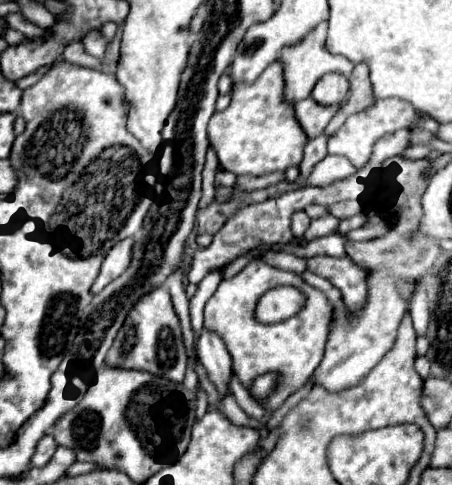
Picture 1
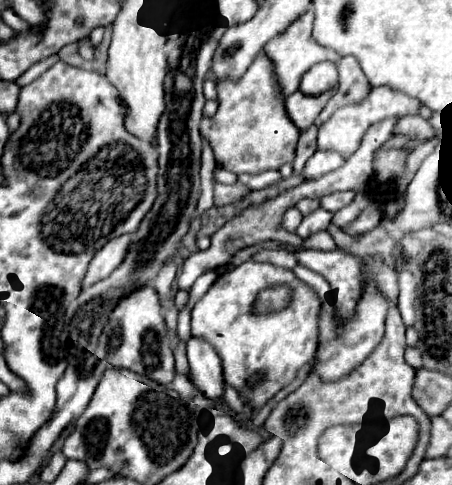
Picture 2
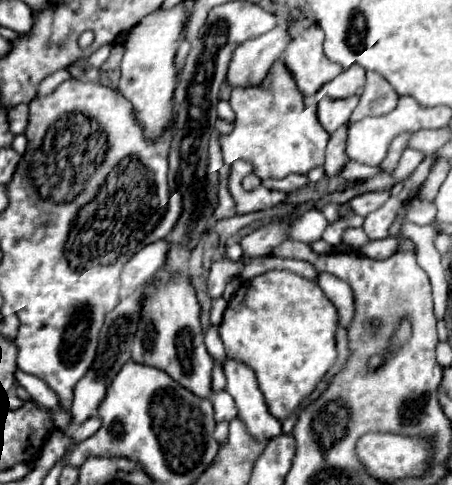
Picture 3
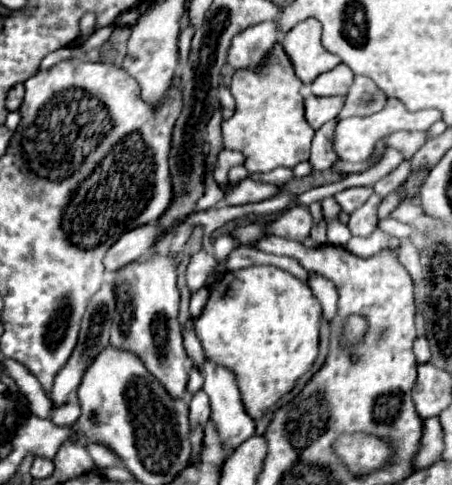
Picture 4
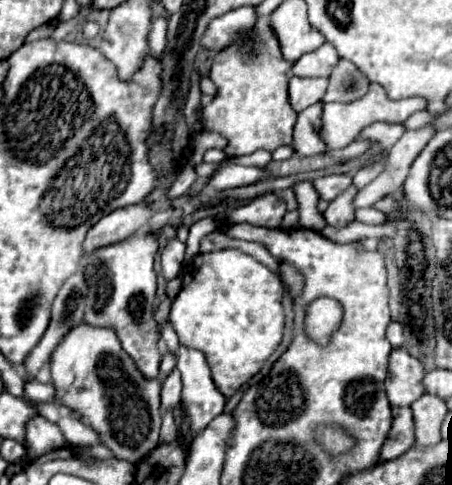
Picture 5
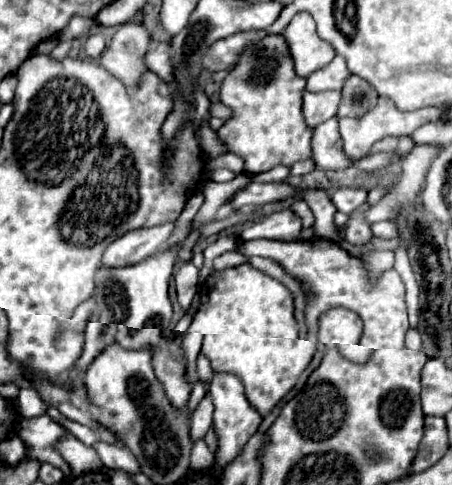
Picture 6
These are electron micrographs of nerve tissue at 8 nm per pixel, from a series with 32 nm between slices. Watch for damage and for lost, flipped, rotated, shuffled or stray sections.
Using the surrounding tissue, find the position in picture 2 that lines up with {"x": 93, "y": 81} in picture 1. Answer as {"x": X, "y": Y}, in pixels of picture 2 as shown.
{"x": 85, "y": 81}

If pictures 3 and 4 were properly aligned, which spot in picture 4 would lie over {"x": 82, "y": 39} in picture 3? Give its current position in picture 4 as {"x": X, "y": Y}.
{"x": 83, "y": 19}

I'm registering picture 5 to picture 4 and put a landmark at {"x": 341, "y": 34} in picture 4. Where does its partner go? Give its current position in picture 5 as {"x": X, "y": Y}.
{"x": 326, "y": 15}

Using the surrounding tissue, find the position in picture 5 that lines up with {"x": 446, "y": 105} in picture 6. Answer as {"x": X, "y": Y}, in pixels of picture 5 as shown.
{"x": 438, "y": 95}

